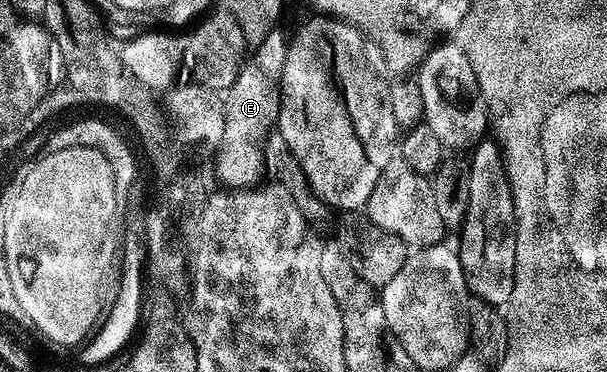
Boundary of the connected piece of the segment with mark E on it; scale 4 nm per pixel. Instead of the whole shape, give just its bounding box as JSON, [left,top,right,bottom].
[216,31,287,191]

